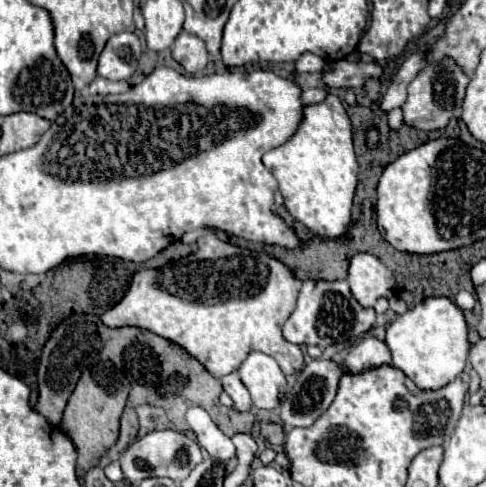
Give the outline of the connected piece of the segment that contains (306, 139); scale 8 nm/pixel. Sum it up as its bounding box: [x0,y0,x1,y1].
[262,94,358,238]

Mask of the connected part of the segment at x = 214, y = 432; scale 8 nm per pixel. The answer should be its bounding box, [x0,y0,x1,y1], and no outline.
[186,408,236,462]

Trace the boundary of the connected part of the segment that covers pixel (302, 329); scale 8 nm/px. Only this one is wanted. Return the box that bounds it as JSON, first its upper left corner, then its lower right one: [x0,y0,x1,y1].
[284,280,376,348]

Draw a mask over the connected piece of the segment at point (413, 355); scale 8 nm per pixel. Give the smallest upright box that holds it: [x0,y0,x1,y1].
[386,296,468,390]

